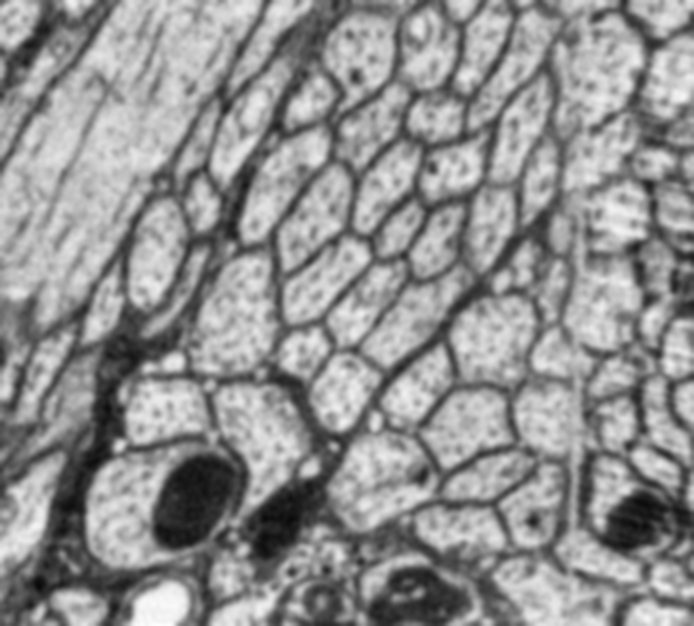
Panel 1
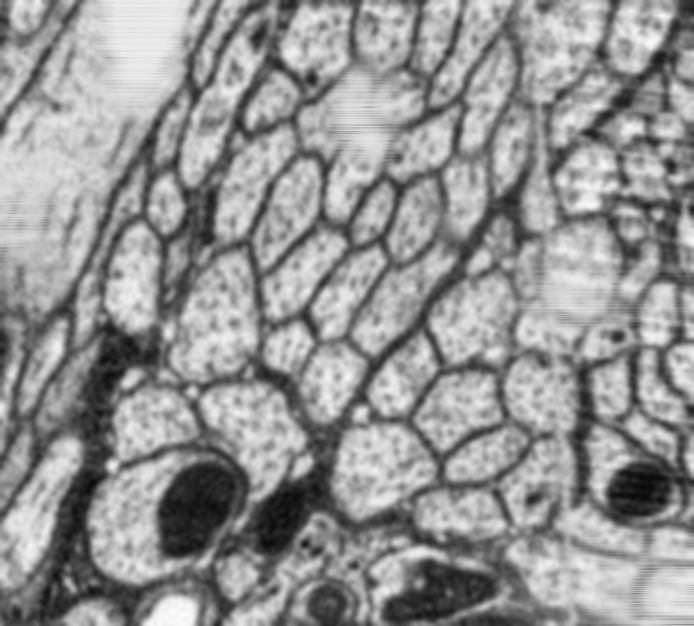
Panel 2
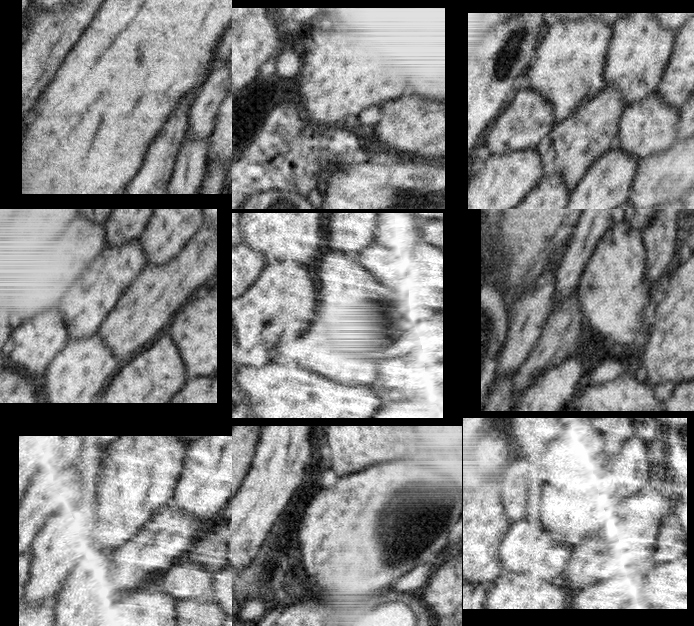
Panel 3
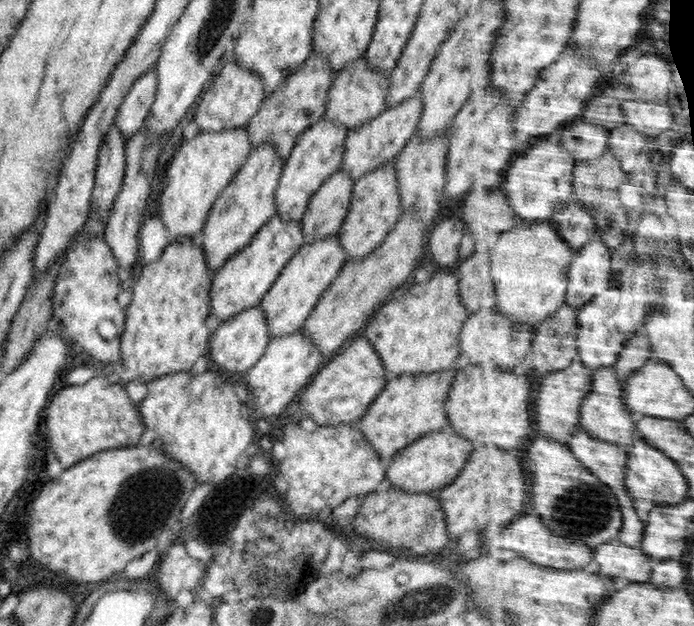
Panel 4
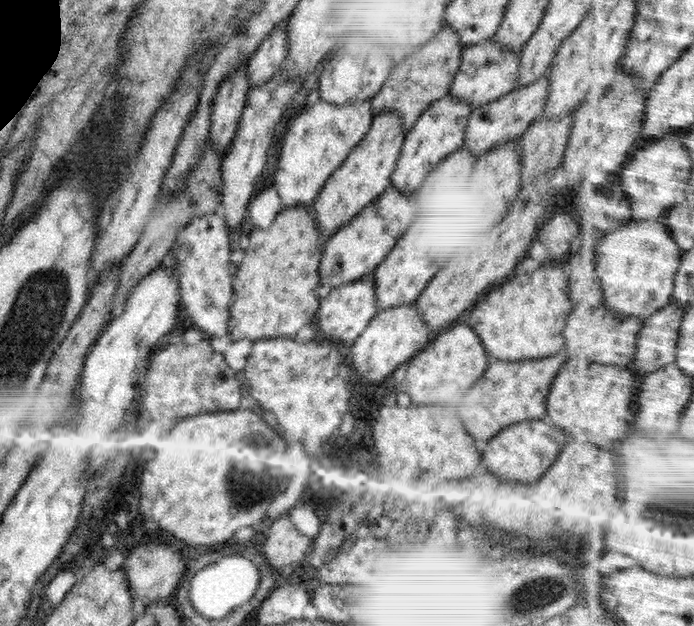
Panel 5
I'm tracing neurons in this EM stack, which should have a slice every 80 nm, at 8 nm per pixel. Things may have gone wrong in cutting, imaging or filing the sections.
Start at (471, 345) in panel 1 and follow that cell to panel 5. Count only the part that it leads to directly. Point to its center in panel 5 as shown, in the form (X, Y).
(525, 320)

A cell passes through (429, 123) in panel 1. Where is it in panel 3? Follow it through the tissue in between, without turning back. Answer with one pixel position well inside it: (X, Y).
(649, 127)

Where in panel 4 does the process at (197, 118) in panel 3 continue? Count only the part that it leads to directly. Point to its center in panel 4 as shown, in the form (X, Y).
(133, 112)

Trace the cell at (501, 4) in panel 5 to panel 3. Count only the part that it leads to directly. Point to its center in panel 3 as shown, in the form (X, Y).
(639, 50)

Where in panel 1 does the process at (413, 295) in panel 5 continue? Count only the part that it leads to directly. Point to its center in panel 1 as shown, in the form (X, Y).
(351, 320)

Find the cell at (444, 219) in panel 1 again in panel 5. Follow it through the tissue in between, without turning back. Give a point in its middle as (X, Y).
(495, 184)

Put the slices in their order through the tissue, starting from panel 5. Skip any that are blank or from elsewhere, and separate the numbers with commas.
5, 4, 3, 2, 1

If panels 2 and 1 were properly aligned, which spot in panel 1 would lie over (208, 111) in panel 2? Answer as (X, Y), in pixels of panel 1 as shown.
(254, 101)

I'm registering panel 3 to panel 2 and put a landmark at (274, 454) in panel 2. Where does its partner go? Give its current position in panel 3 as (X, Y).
(236, 61)

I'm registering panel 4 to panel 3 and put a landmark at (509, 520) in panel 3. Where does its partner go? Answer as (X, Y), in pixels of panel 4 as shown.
(460, 316)

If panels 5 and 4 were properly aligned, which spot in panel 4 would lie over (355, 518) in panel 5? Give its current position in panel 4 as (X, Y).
(253, 536)

